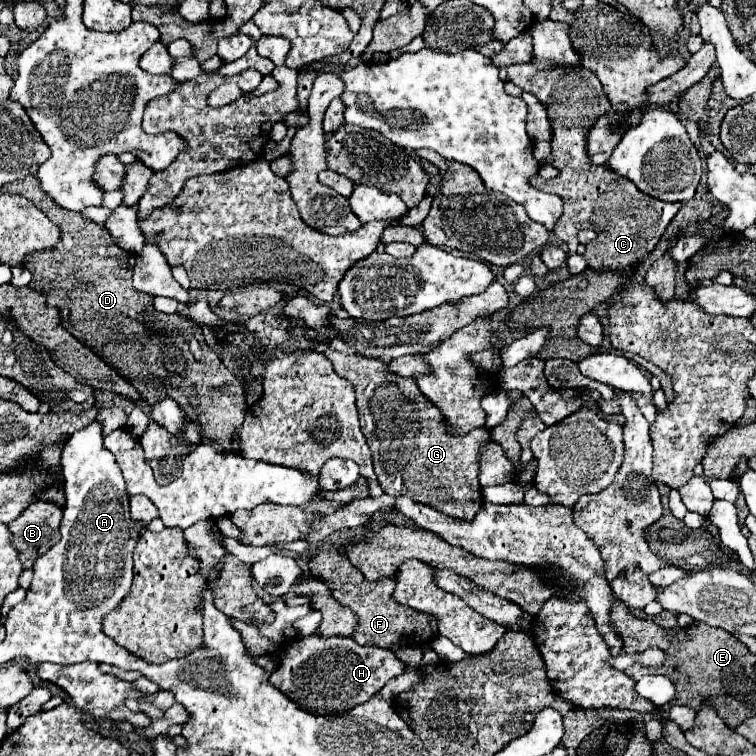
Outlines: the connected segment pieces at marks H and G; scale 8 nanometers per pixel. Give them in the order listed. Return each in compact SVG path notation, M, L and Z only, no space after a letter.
M300 637L286 645L280 667L272 673L270 683L288 695L300 709L316 715L346 713L352 707L374 697L390 679L402 675L404 665L390 649L358 645L352 637Z
M330 347L324 351L324 355L332 361L334 371L354 385L356 407L360 413L360 427L372 449L374 471L376 471L378 483L384 489L384 493L388 493L392 497L404 495L404 497L414 499L416 503L428 505L428 507L444 513L448 517L472 521L484 503L482 489L478 483L478 471L480 471L478 455L480 455L480 449L484 447L484 443L490 441L488 429L480 427L464 437L452 437L452 435L448 435L448 427L446 427L438 407L434 407L426 399L426 395L420 393L420 389L416 387L416 379L400 379L400 375L392 375L390 371L384 371L384 363L376 361L376 359L338 353L338 351L332 351Z

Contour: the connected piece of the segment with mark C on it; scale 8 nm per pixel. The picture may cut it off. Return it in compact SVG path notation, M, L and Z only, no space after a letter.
M520 63L506 67L506 81L512 81L522 91L536 95L544 107L548 107L548 117L552 119L552 151L544 159L544 165L556 167L558 177L548 181L542 177L532 177L530 185L540 191L560 195L564 203L564 217L568 213L570 219L578 219L584 227L596 231L596 239L586 245L584 253L590 269L600 273L616 271L618 275L630 279L636 273L636 267L650 257L682 205L648 197L642 191L636 191L636 185L614 171L590 165L586 155L588 131L596 117L610 111L608 97L604 95L600 81L590 71L584 71L580 65L536 71L532 63Z

